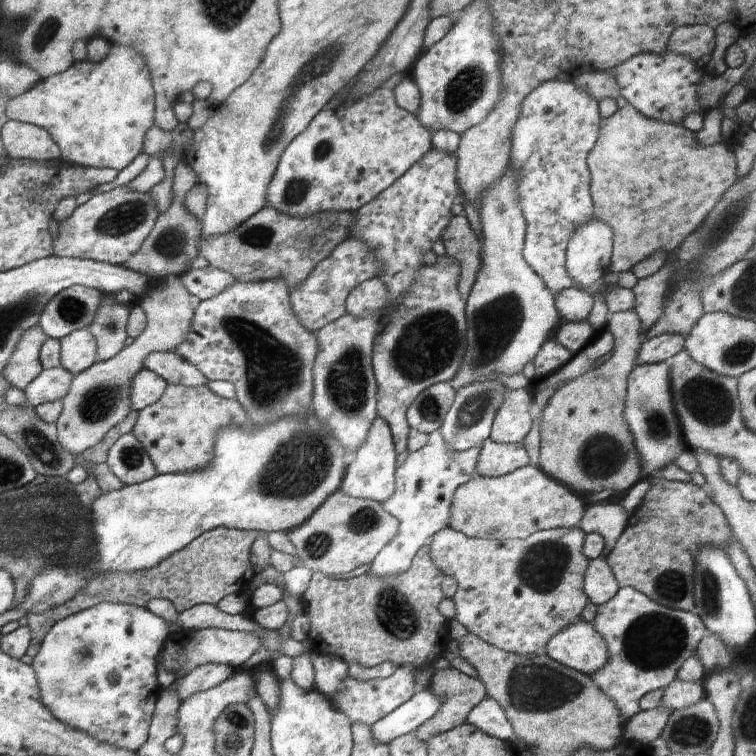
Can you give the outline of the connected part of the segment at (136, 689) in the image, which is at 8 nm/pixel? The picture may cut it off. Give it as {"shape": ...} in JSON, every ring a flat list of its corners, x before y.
{"shape":[[100,603,90,609,84,609,76,614,67,616,59,620,48,631,48,634,40,644,40,650,32,659,31,665,38,675,38,683,40,690,40,700,42,704,52,713,54,718,65,722,66,725,82,733,88,733,97,741,115,746,117,748,126,749,127,751,136,753,137,750,147,741,149,733,149,724,155,709,155,702,159,699,160,686,157,679,157,654,161,652,164,639,170,634,168,625,170,622,154,615,146,608,137,607,136,605,128,605,126,603]]}

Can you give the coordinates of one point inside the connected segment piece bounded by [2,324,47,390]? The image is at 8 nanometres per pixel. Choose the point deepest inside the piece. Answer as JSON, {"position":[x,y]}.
{"position":[24,366]}

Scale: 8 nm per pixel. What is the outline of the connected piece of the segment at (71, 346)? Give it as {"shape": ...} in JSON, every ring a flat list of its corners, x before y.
{"shape":[[88,328,70,332,60,338,60,367,76,376,90,368,96,360,95,338]]}

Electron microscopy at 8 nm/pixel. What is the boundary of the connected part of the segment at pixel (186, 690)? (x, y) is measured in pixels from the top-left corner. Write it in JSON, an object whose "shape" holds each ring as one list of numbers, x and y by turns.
{"shape":[[206,663,193,668,177,684,177,691,181,700,195,692,214,688,221,682,228,680,236,671,228,665,218,663]]}

